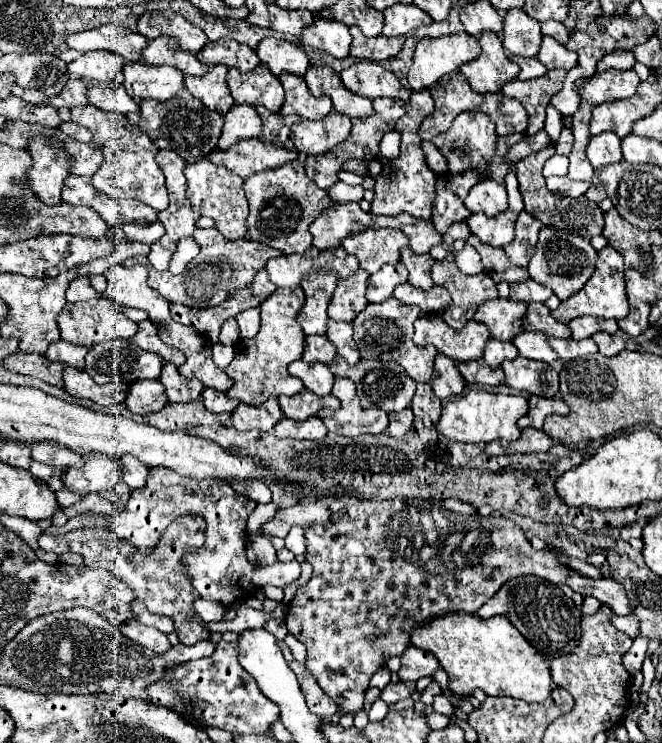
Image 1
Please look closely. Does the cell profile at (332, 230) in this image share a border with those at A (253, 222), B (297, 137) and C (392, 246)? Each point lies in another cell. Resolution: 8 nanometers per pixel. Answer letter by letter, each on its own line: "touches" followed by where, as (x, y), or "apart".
A: touches (314, 220)
B: apart
C: touches (354, 235)

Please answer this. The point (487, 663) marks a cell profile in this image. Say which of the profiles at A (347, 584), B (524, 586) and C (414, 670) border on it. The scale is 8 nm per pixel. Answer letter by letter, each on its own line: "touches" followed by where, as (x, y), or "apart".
A: touches (436, 617)
B: touches (516, 628)
C: touches (427, 651)

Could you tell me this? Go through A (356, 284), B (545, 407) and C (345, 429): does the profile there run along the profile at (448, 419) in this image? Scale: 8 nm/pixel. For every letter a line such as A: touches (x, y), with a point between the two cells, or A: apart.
A: apart
B: touches (528, 407)
C: apart

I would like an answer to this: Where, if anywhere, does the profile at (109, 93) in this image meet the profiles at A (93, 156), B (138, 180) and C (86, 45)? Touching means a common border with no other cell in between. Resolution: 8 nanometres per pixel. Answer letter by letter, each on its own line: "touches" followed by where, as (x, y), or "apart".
A: apart
B: touches (105, 110)
C: apart

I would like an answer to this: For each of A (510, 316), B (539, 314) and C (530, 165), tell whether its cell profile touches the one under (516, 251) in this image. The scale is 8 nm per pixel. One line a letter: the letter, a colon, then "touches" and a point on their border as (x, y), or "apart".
A: apart
B: apart
C: touches (534, 216)

